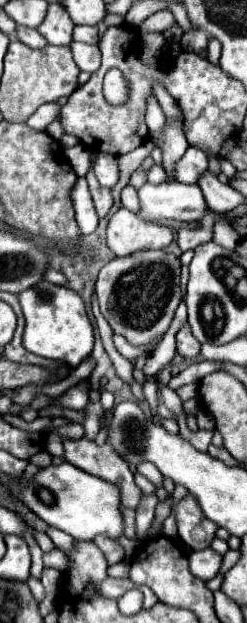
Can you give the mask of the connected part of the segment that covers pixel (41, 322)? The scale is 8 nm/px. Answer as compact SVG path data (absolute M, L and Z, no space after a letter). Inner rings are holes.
M41 281L35 287L23 291L19 295L23 315L25 315L25 333L23 345L27 351L47 359L59 359L73 367L77 367L83 359L87 359L93 351L93 327L89 323L83 299L61 285L53 285L49 281Z

